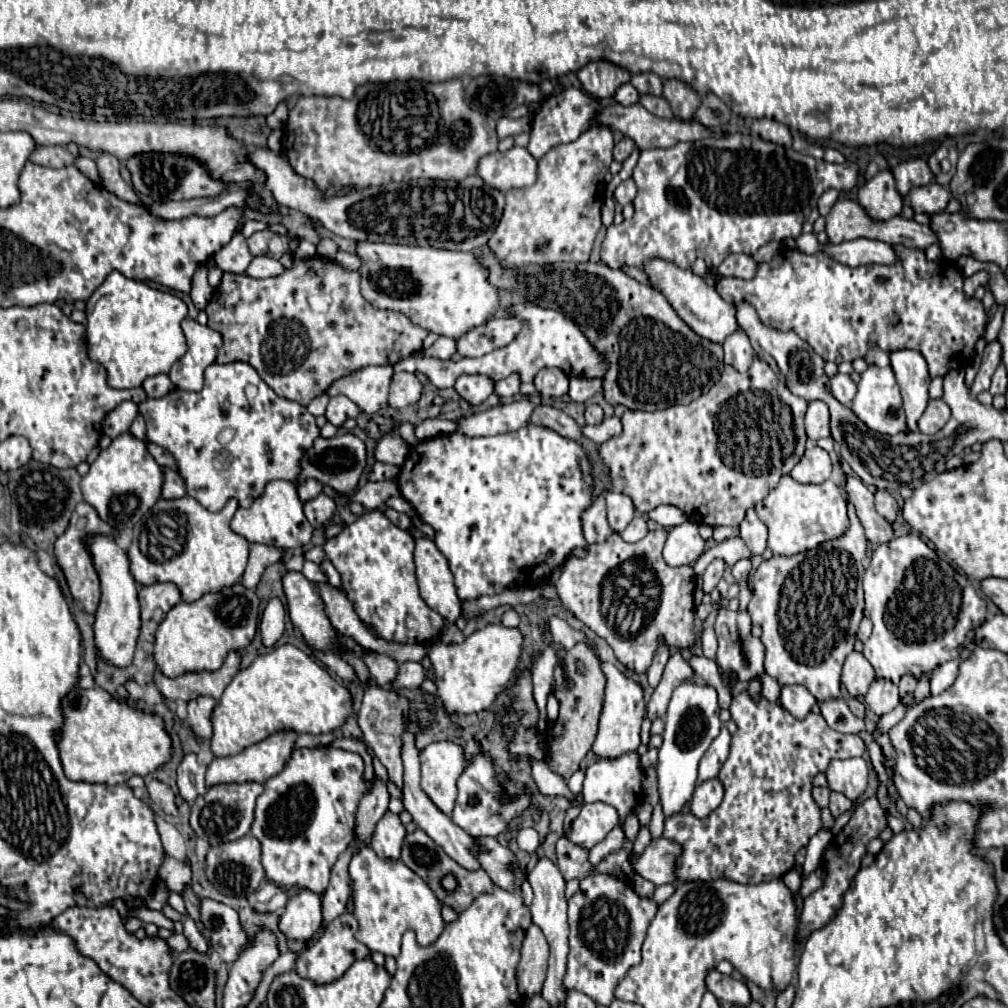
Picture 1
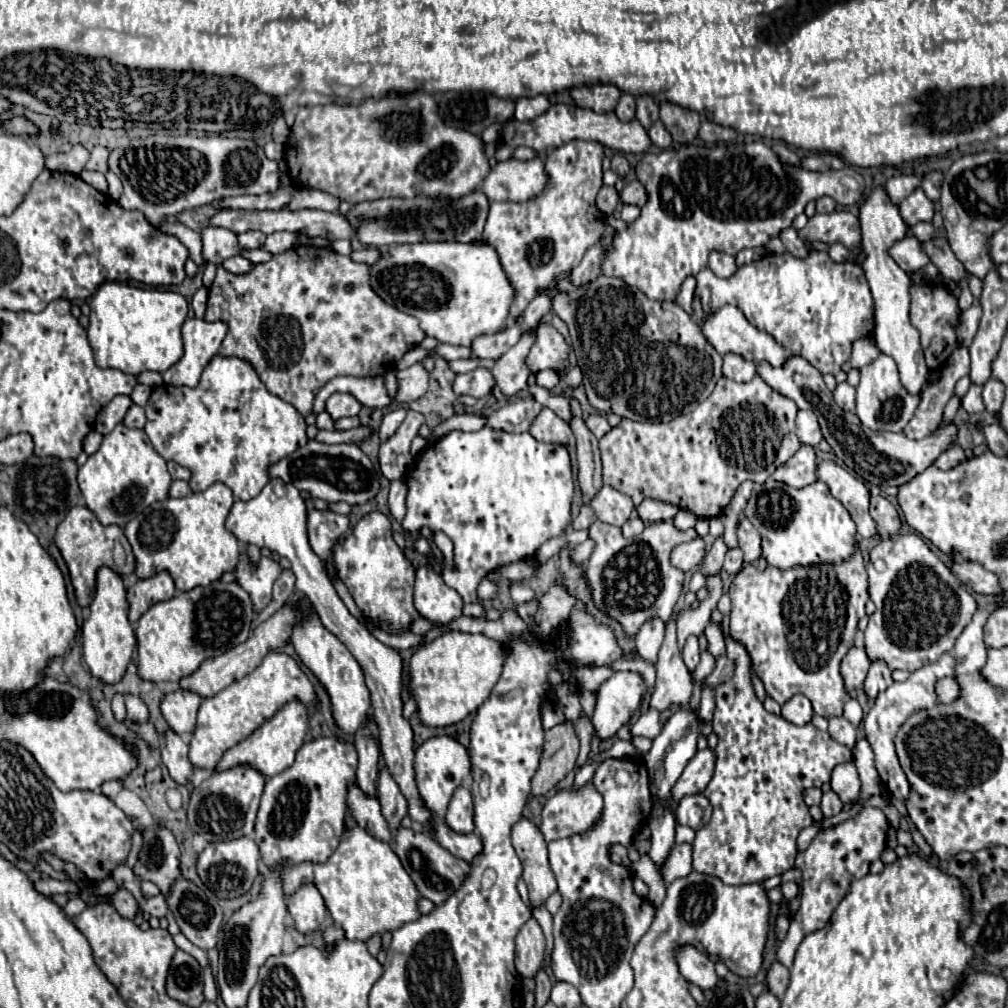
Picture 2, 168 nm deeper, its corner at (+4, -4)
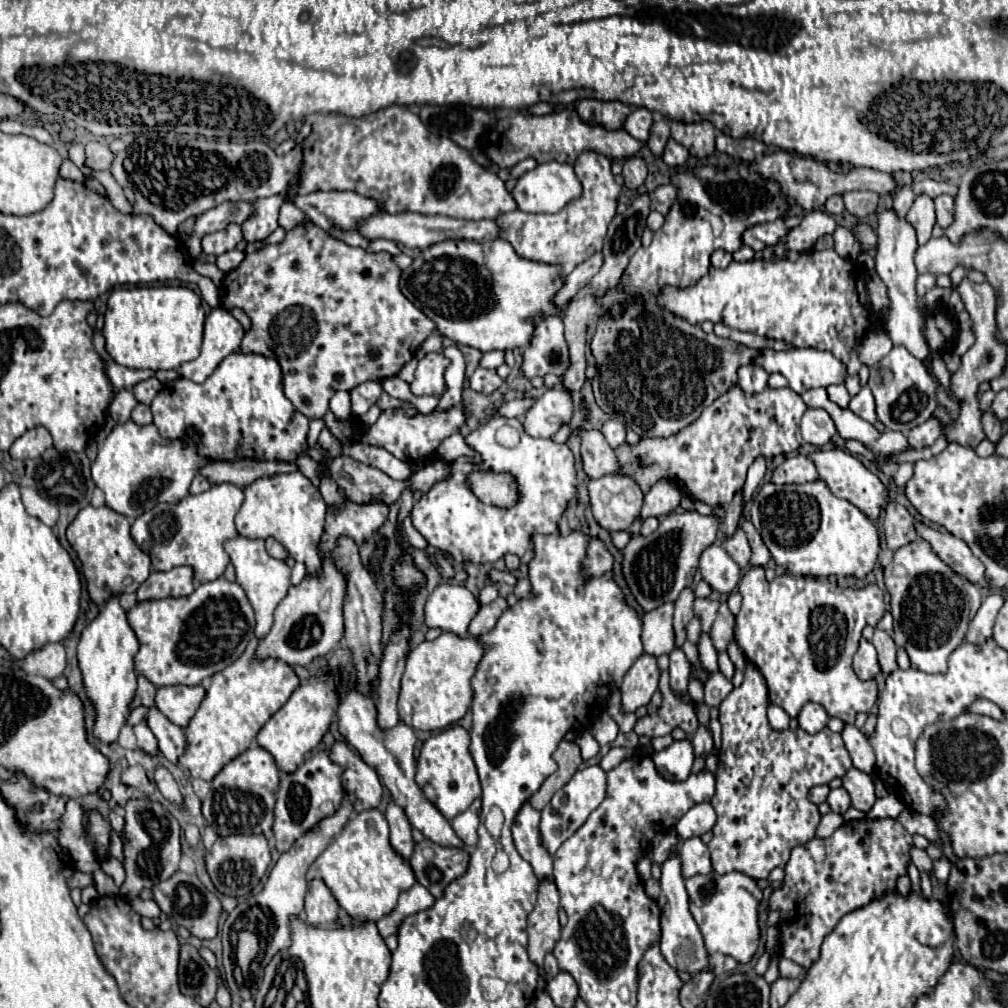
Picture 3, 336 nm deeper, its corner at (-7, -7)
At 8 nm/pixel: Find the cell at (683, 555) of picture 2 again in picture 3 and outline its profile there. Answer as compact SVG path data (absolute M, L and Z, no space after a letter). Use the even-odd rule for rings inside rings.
M708 546L700 554L698 568L702 572L702 578L710 584L710 588L720 594L730 594L740 582L740 568L728 556L728 552L724 552L722 546Z

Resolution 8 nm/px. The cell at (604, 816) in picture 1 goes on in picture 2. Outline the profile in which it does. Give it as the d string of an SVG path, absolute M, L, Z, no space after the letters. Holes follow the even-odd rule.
M585 783L581 789L565 789L557 791L547 799L541 811L541 833L545 841L555 841L561 837L569 837L573 833L583 833L601 817L601 793L593 787L593 783Z

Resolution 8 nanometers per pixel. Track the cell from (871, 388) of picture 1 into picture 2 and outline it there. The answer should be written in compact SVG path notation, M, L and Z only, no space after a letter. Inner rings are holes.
M881 353L873 363L859 369L861 383L857 385L857 417L861 423L875 431L899 433L911 421L921 397L907 393L899 381L899 371L893 357Z

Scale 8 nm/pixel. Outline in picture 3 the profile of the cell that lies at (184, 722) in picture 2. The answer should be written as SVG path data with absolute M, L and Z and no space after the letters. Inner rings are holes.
M164 686L156 692L156 708L180 728L186 728L200 708L206 690L202 686Z

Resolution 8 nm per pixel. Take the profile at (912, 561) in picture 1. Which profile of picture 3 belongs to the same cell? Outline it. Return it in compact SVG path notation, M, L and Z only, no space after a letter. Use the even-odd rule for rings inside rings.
M918 538L914 544L898 548L892 556L892 562L884 568L884 584L890 598L890 614L894 616L894 642L898 648L904 648L910 664L922 672L944 672L948 669L948 656L964 642L968 624L970 624L970 598L964 588L964 580L942 562L930 548L924 538Z

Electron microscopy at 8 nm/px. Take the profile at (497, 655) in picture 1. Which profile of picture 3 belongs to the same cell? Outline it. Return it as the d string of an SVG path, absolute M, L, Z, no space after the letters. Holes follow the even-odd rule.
M452 632L440 634L432 642L418 644L408 654L406 672L402 676L402 690L398 698L400 720L418 730L442 730L458 722L472 706L472 676L476 674L478 662L488 650L474 636L456 636Z

